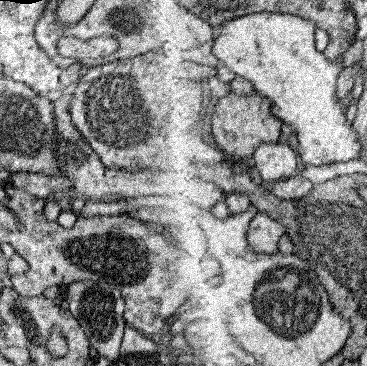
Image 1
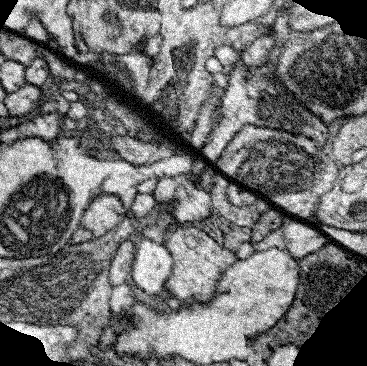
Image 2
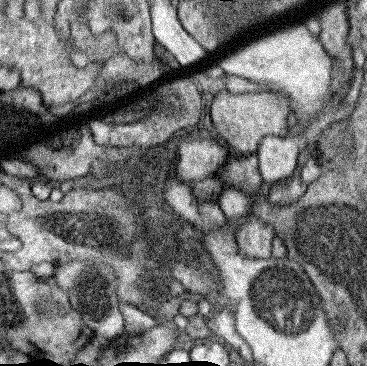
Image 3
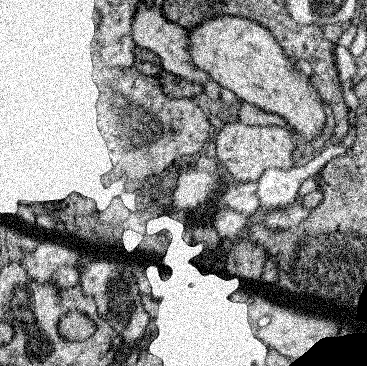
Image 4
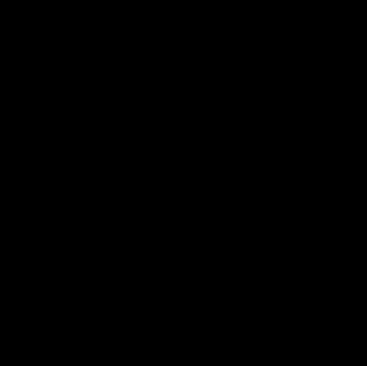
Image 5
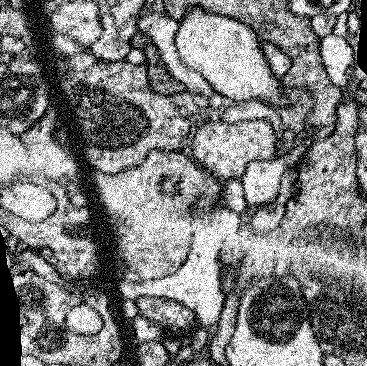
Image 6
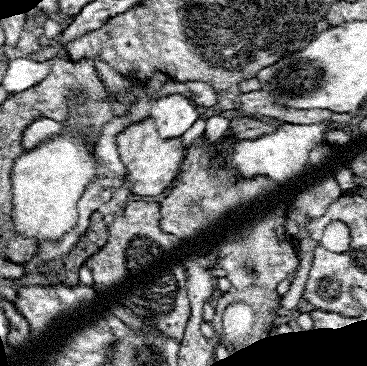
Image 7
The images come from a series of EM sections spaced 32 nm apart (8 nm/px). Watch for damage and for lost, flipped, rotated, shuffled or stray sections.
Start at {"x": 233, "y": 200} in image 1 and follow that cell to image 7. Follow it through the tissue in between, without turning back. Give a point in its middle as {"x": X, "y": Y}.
{"x": 215, "y": 125}

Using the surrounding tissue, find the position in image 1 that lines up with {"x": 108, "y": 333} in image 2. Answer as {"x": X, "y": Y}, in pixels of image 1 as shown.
{"x": 345, "y": 167}

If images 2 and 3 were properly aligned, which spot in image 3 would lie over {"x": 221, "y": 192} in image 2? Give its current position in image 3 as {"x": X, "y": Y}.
{"x": 183, "y": 118}

